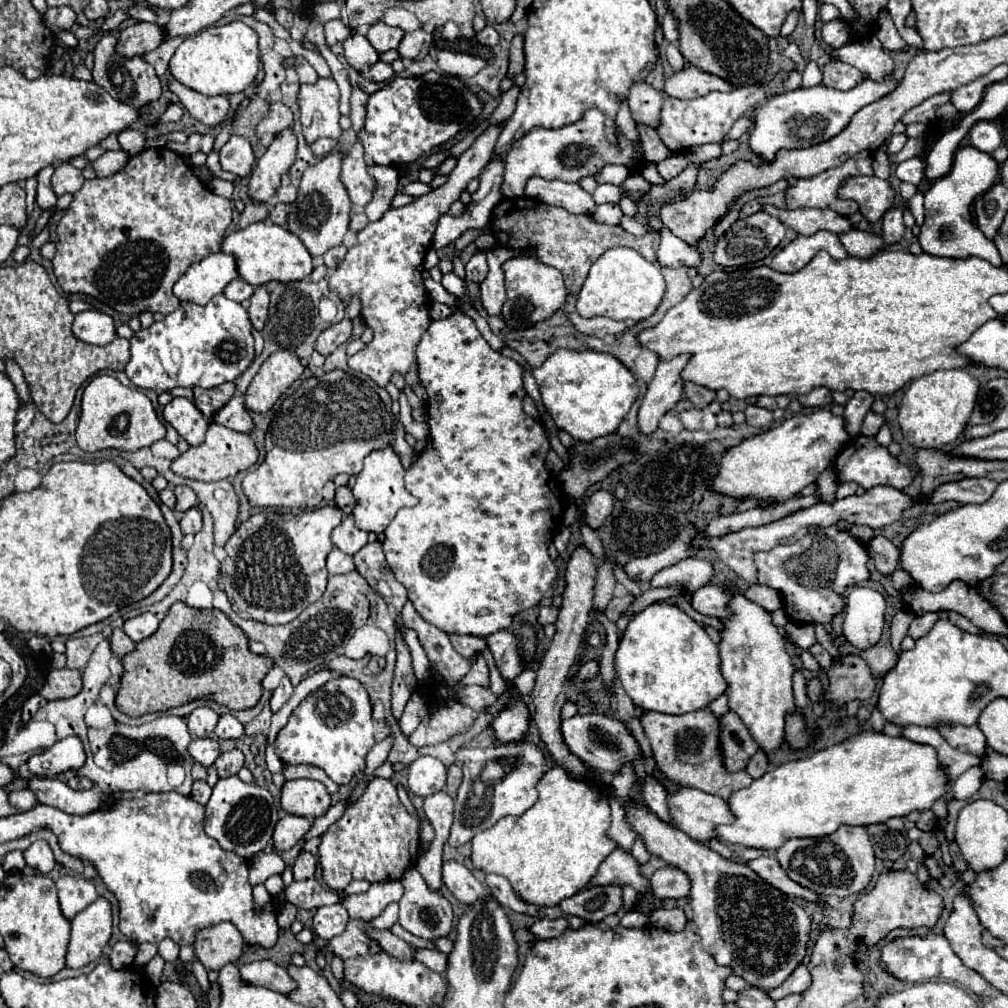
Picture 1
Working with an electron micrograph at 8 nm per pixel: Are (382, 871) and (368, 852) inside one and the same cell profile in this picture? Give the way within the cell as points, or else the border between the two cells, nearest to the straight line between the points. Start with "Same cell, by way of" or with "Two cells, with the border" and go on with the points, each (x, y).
Same cell, by way of (380, 867)

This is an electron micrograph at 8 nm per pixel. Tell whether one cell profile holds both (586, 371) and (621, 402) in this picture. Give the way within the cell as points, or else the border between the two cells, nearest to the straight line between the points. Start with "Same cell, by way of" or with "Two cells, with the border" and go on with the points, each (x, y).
Same cell, by way of (605, 381)

